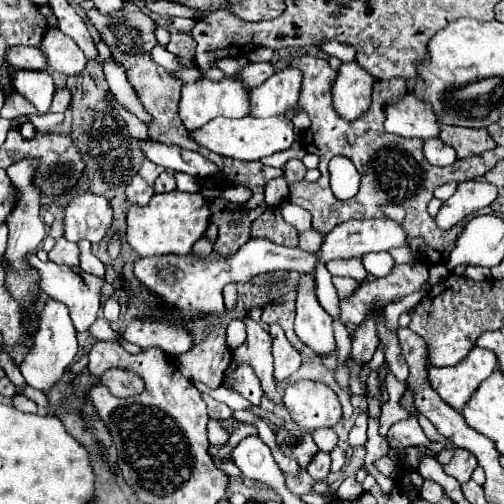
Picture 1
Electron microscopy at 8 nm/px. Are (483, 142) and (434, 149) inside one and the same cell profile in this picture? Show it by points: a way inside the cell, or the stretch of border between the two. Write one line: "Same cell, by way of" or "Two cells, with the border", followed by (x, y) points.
Two cells, with the border (440, 139), (447, 146), (454, 148), (454, 151), (456, 152), (458, 159)

